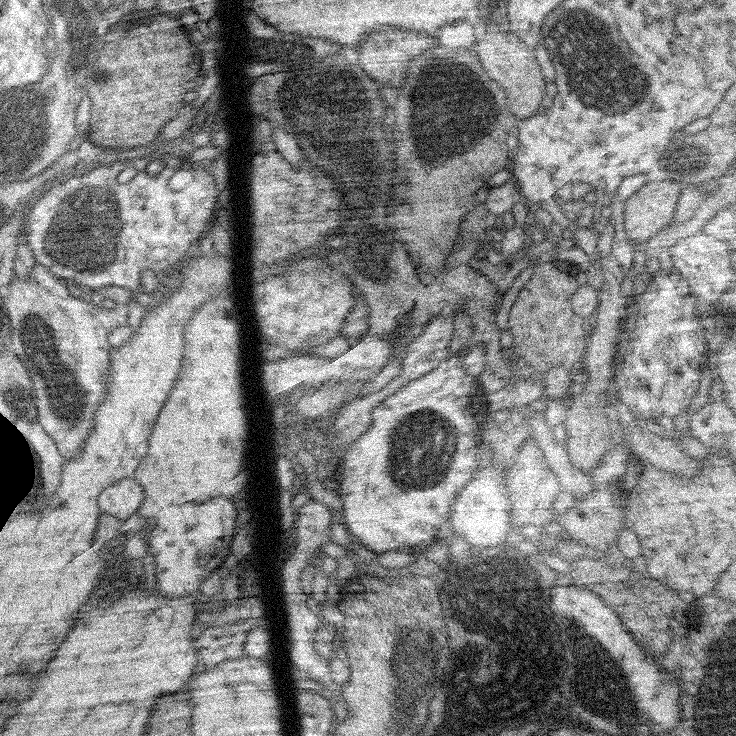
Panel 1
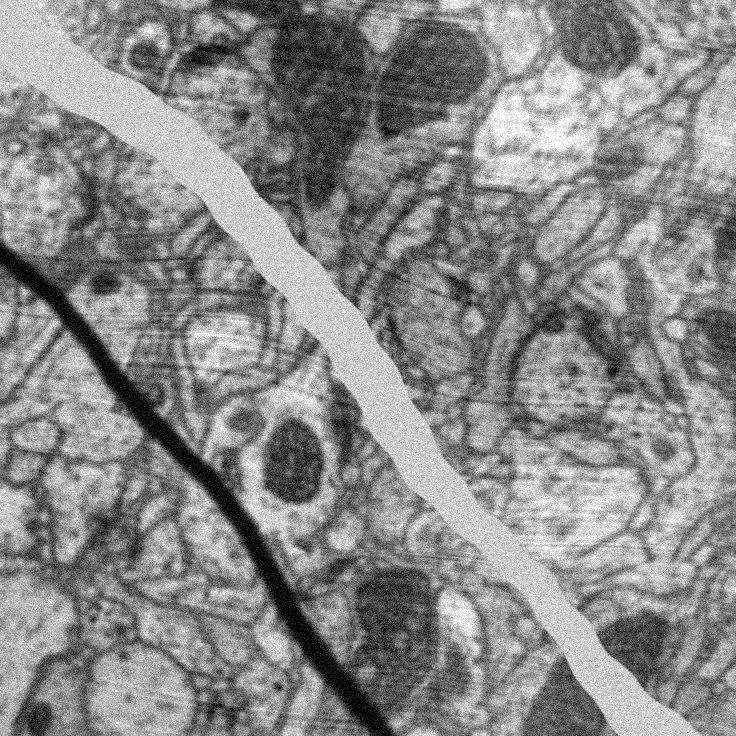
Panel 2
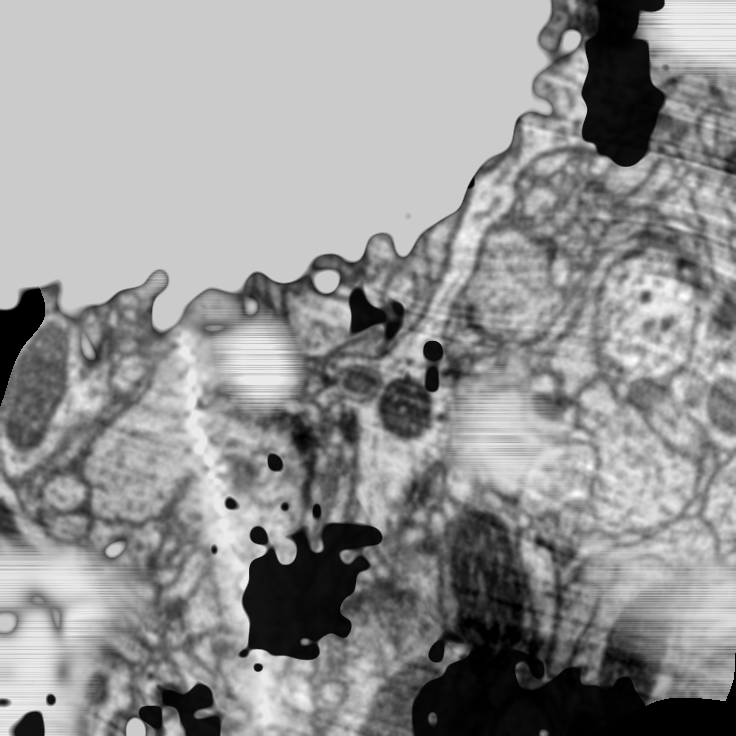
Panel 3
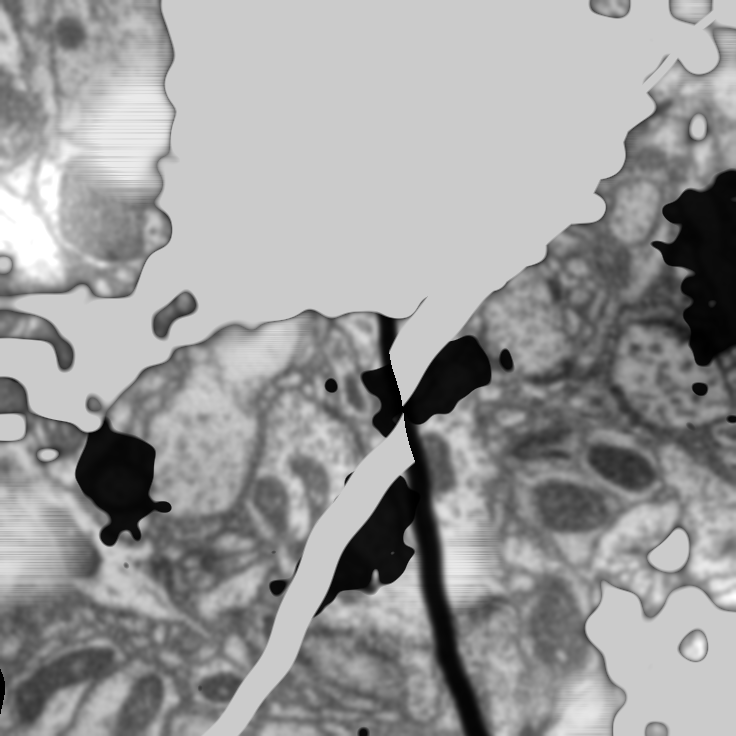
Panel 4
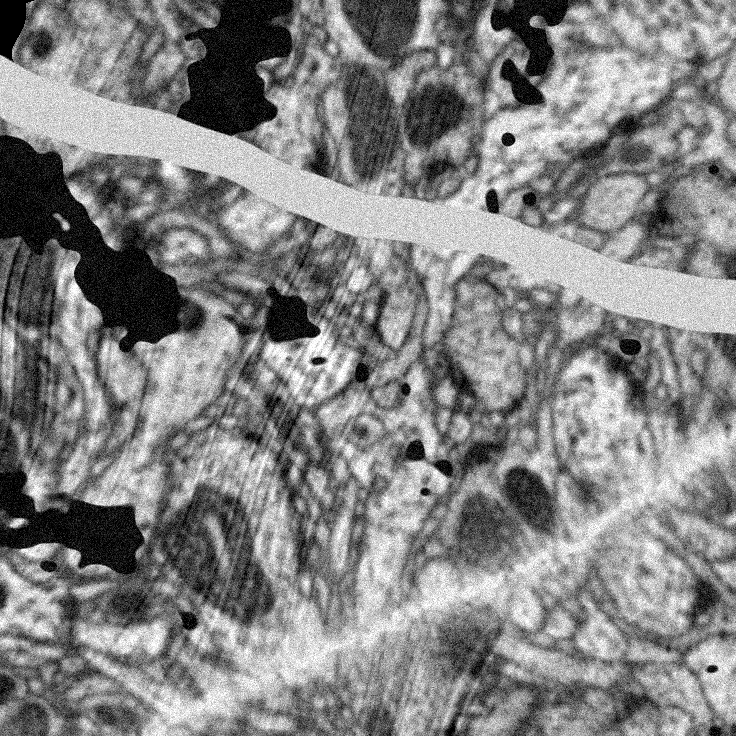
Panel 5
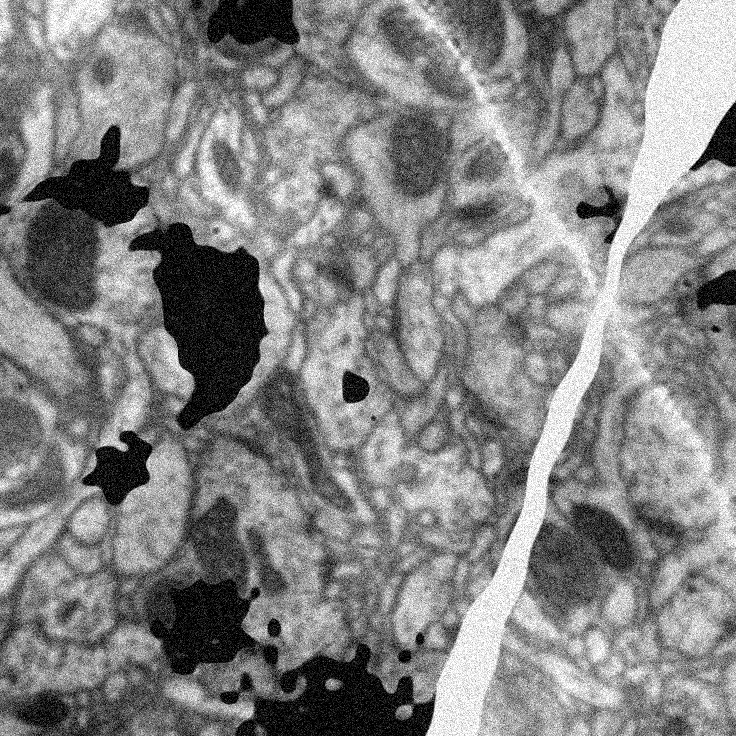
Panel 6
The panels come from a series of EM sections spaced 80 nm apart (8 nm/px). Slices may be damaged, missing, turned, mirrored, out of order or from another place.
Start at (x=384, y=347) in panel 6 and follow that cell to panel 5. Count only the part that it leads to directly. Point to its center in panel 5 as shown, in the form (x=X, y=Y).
(x=370, y=343)

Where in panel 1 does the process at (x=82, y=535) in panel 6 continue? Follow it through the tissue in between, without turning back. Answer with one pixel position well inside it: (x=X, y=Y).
(x=124, y=499)

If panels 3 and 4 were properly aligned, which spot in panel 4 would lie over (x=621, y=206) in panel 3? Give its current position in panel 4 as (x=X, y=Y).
(x=629, y=261)

